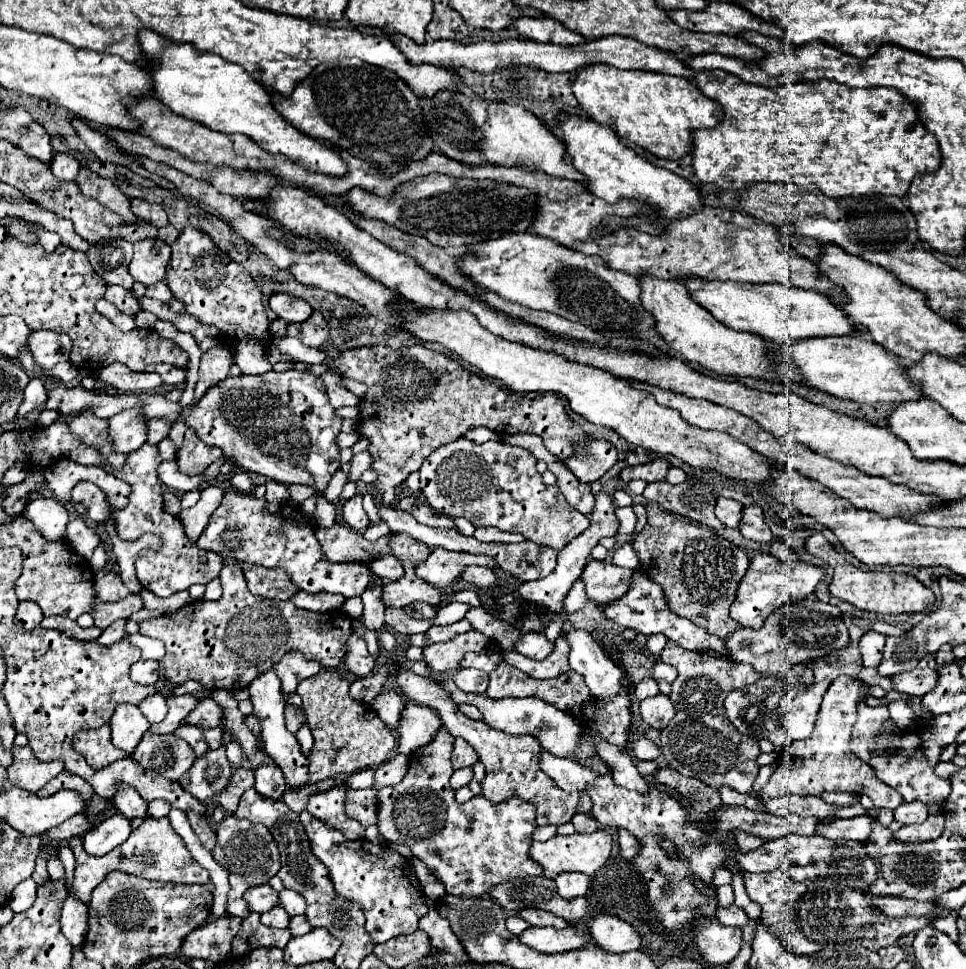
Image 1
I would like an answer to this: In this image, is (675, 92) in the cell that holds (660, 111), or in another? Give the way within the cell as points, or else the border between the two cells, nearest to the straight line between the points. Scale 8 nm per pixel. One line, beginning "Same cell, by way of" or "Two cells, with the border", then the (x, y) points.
Same cell, by way of (665, 102)

